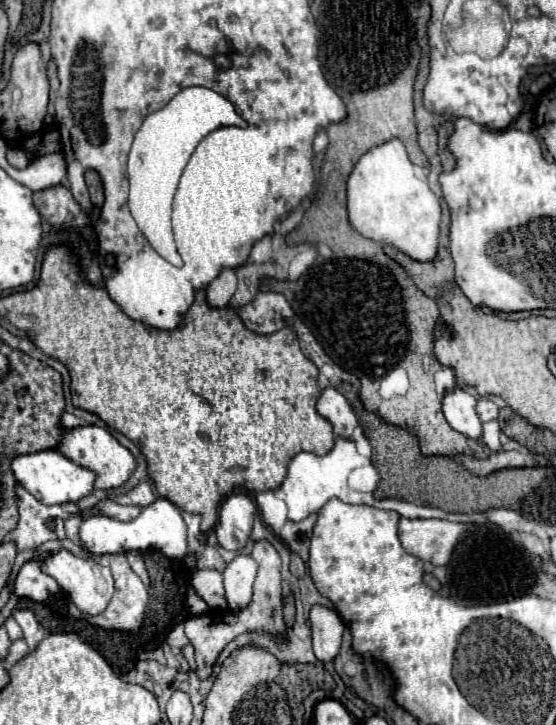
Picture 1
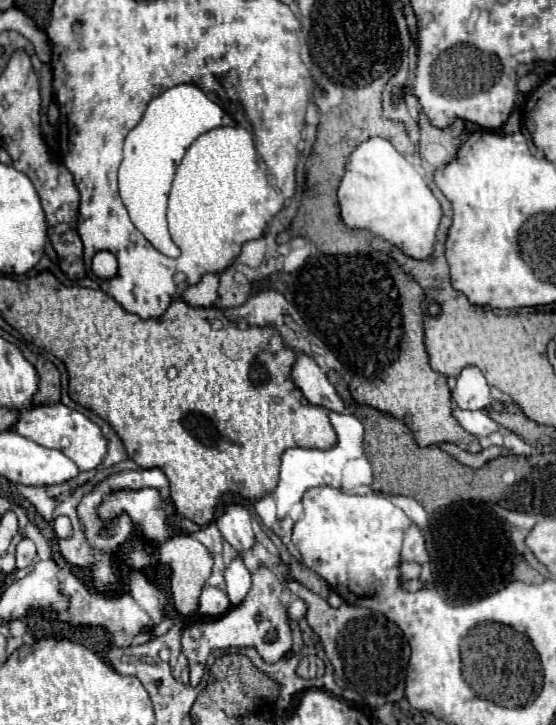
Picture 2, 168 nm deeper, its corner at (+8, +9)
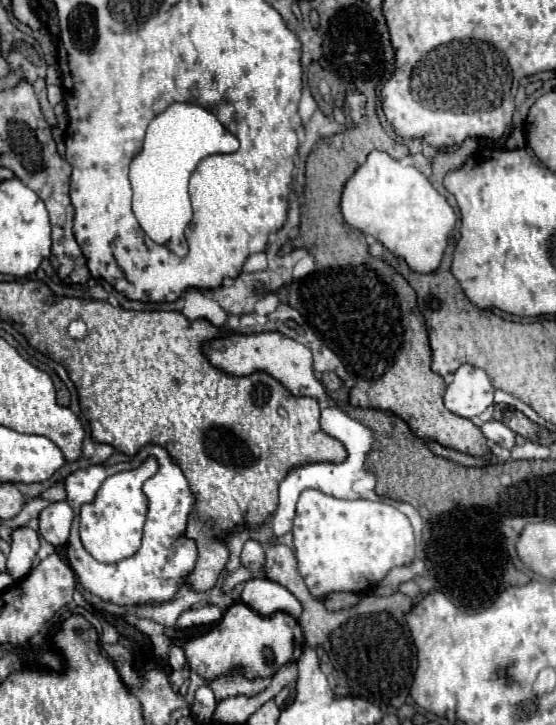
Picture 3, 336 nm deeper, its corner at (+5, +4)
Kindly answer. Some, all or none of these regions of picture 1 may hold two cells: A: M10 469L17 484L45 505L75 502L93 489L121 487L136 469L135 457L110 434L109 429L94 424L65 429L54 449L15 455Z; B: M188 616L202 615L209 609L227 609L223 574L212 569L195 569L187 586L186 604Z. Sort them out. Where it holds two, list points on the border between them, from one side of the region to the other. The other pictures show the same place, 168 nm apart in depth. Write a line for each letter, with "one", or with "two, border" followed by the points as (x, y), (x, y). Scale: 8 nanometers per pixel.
A: two, border (55, 447), (72, 461), (90, 470), (95, 475), (93, 481), (95, 487)
B: two, border (190, 585), (199, 596), (211, 607)

